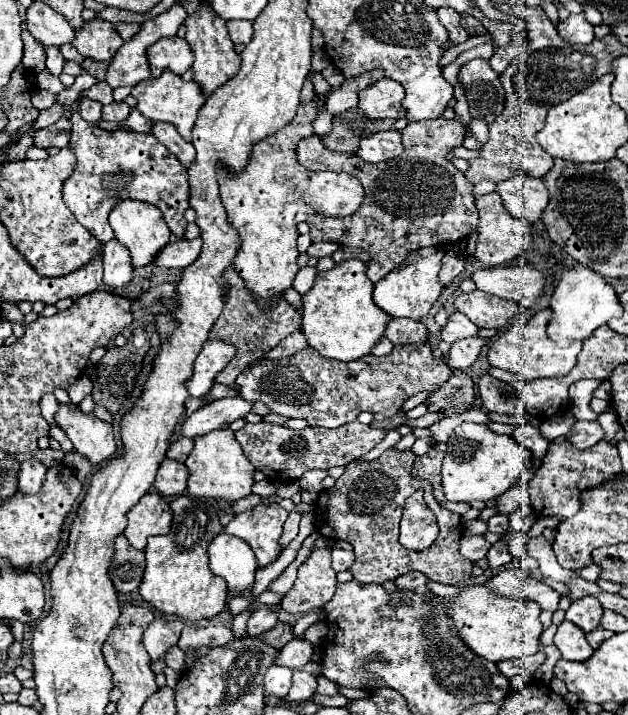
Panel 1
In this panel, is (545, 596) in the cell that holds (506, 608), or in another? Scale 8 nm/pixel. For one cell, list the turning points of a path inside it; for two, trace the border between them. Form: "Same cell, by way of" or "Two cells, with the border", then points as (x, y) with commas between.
Two cells, with the border (485, 584), (489, 591), (492, 591), (495, 595), (506, 598), (530, 599), (531, 601), (536, 601), (542, 607), (542, 610)

